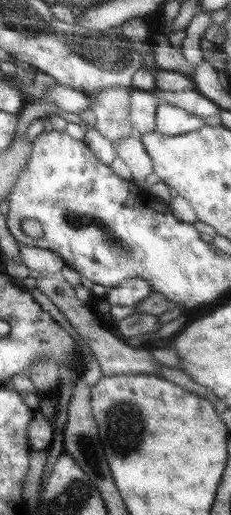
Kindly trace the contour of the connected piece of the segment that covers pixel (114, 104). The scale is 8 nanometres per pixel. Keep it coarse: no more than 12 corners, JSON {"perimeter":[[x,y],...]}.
{"perimeter":[[133,87],[89,94],[93,129],[116,146],[135,133]]}

